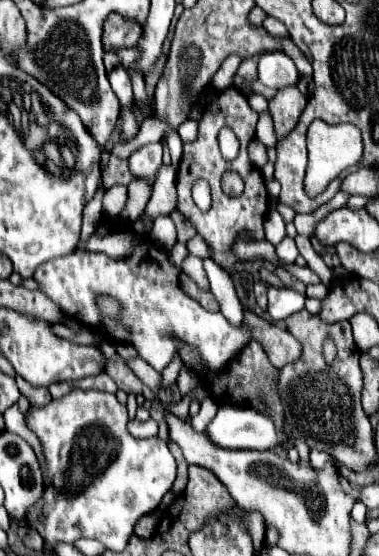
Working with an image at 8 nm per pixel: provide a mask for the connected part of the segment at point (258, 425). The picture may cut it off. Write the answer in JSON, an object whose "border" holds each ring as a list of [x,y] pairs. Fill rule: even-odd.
{"border":[[[219,404],[217,416],[207,426],[207,436],[221,448],[233,448],[233,450],[275,450],[287,442],[287,436],[283,430],[275,428],[275,422],[271,416],[259,412],[253,406],[239,406],[239,404]]]}

